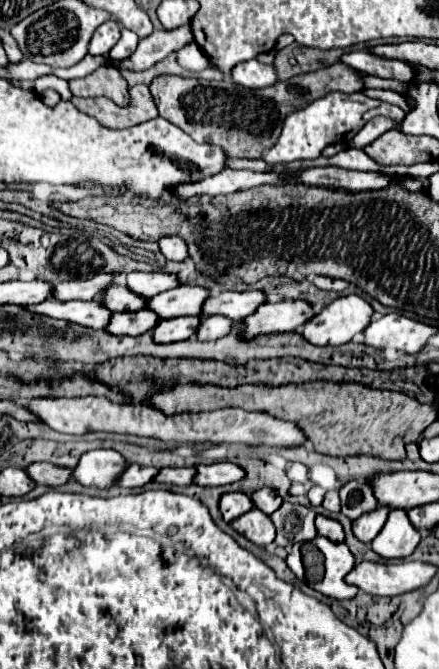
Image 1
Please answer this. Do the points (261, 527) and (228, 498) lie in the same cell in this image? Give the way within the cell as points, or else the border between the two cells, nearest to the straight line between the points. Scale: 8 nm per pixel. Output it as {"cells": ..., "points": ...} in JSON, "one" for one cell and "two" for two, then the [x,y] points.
{"cells":"two","points":[[231,524],[234,520],[237,520],[237,517],[244,515],[245,513],[247,513],[247,511],[250,511],[254,506]]}

